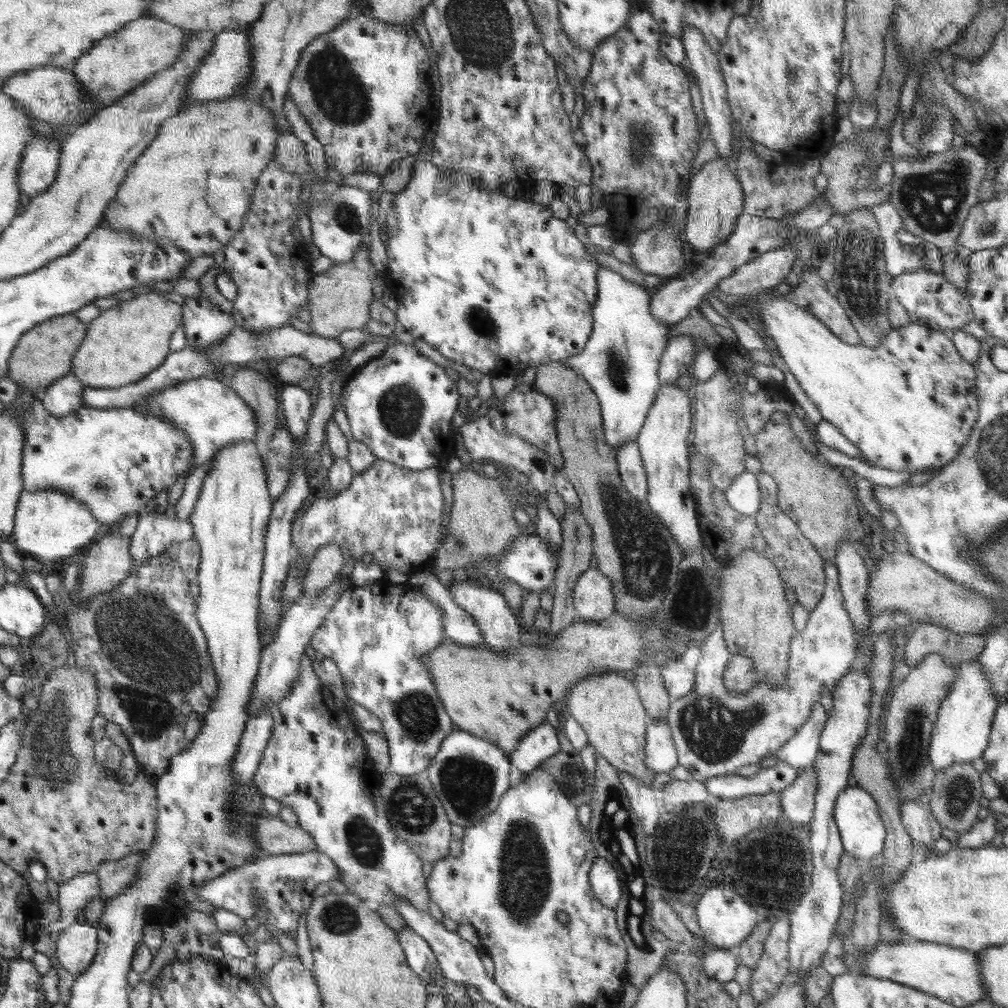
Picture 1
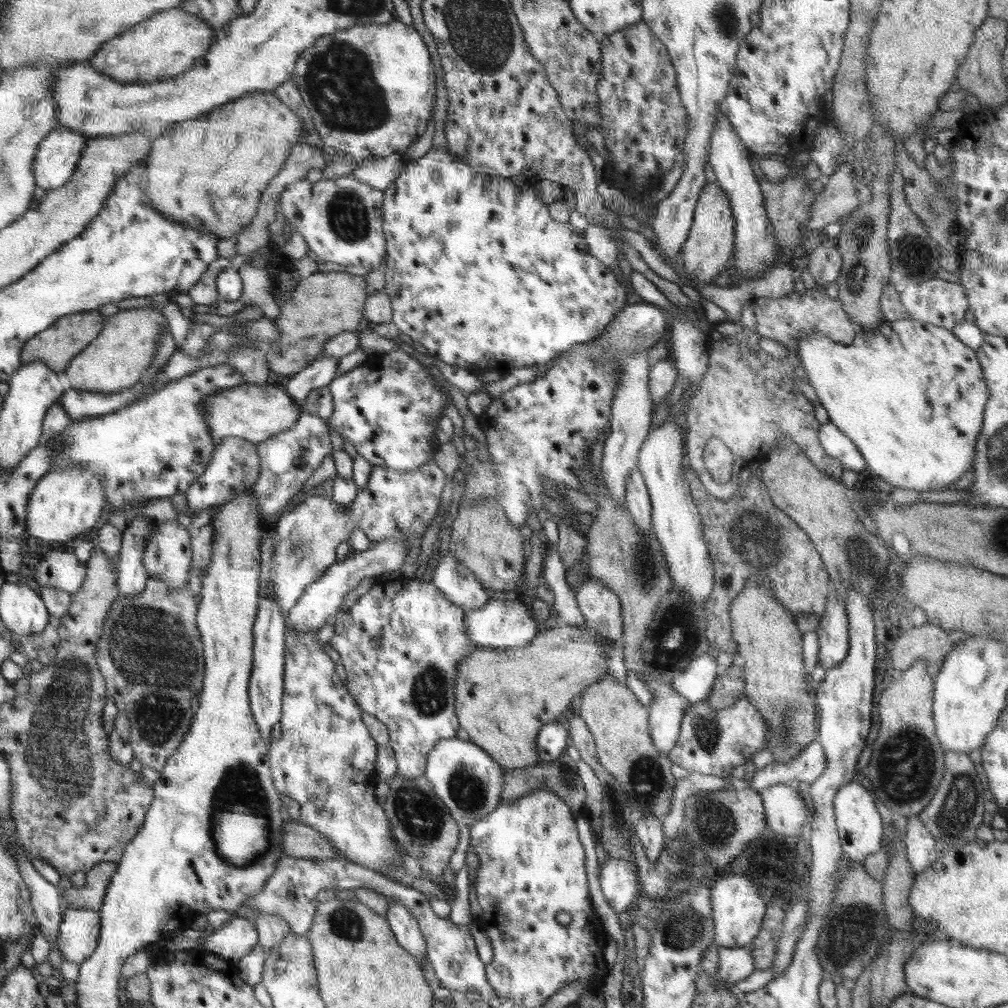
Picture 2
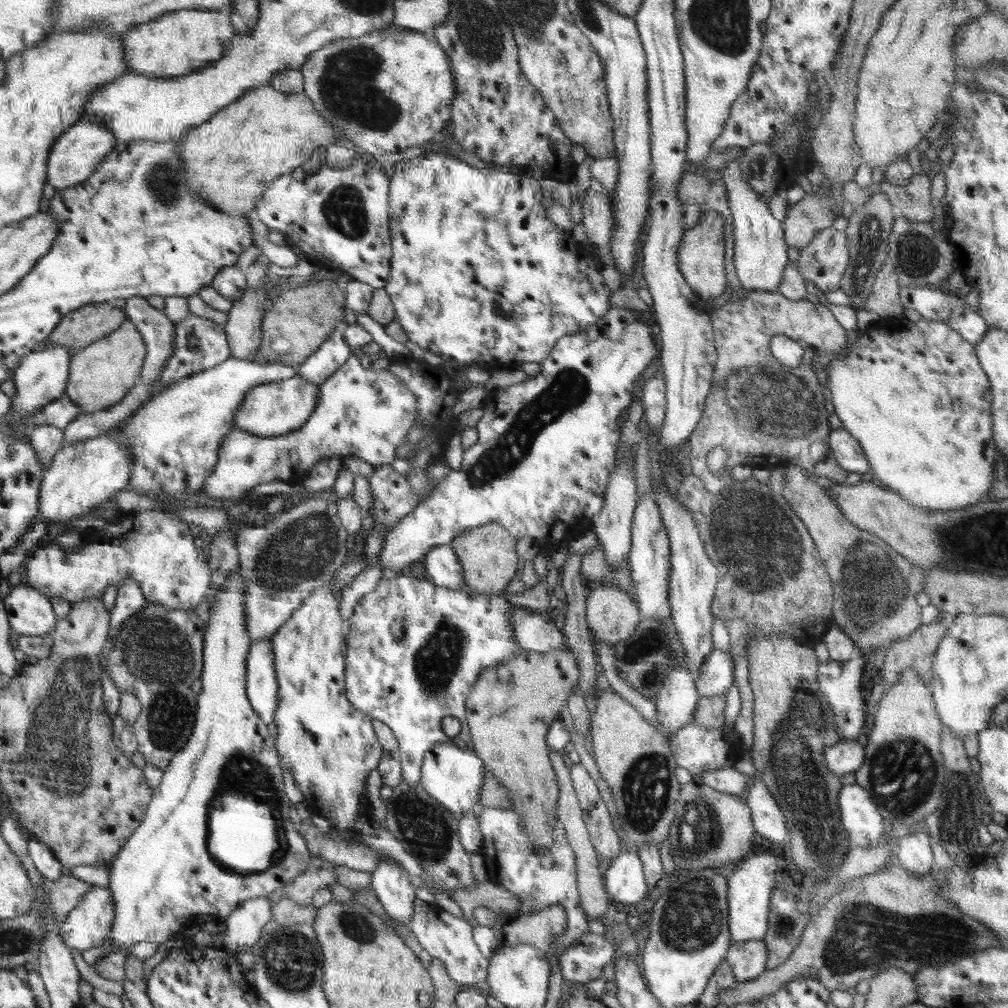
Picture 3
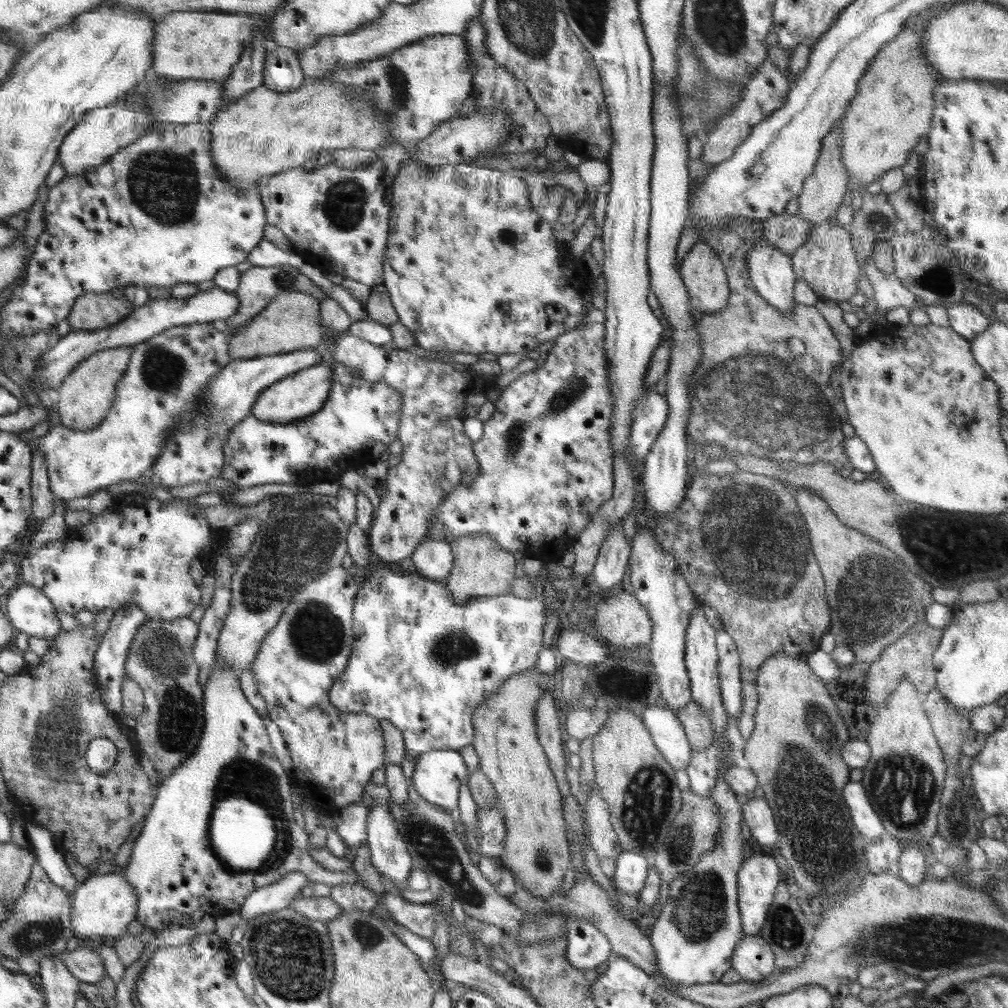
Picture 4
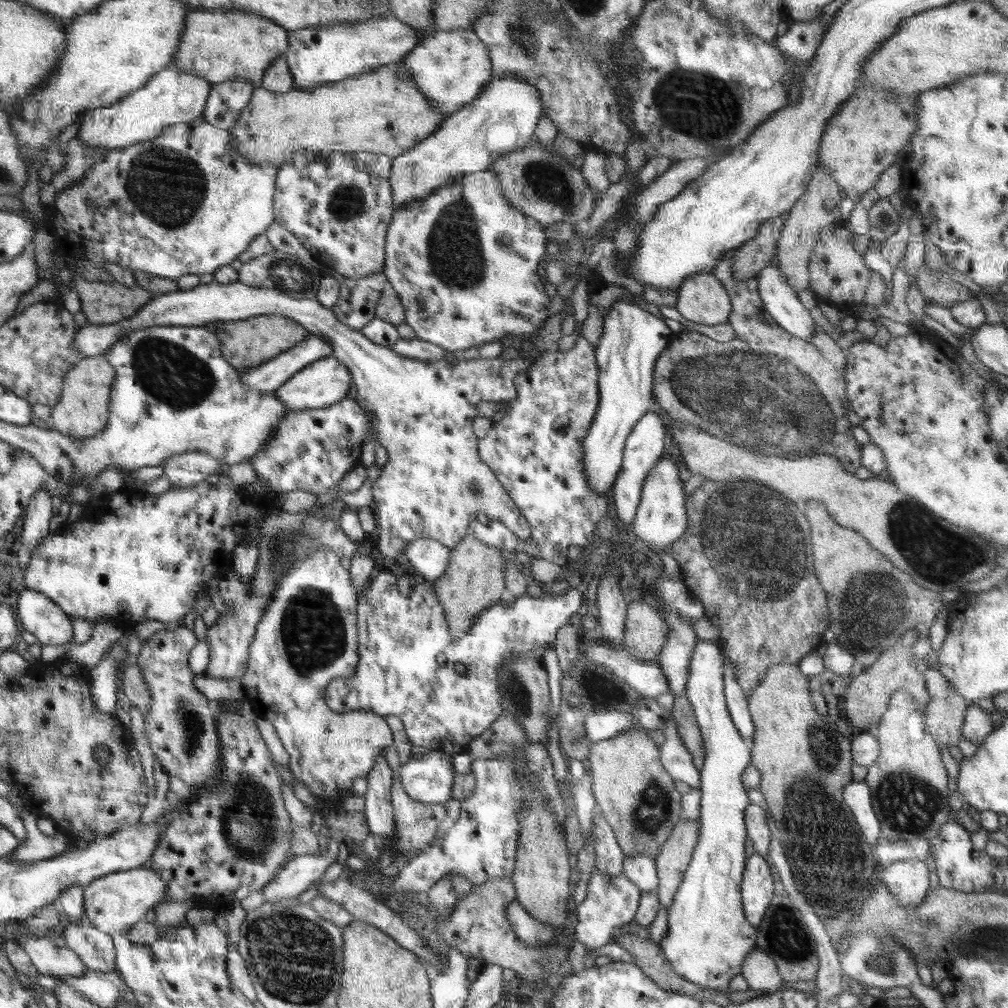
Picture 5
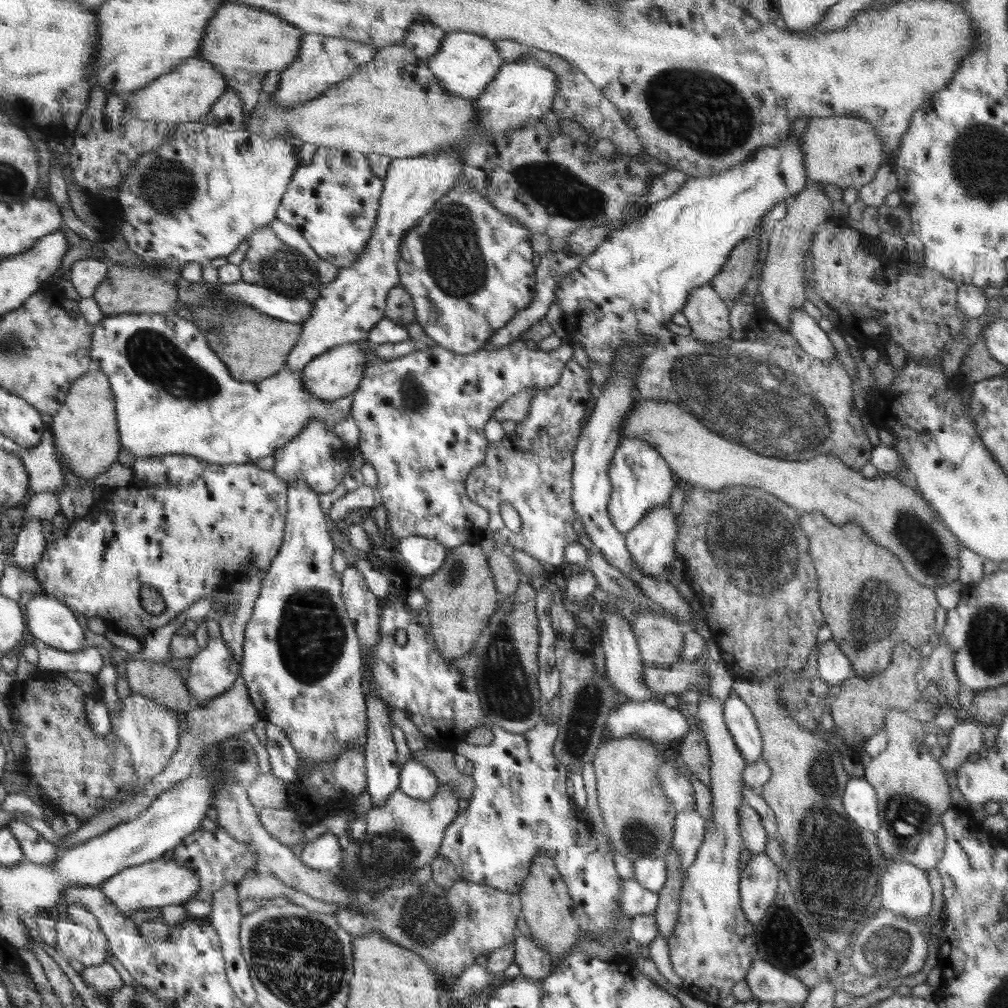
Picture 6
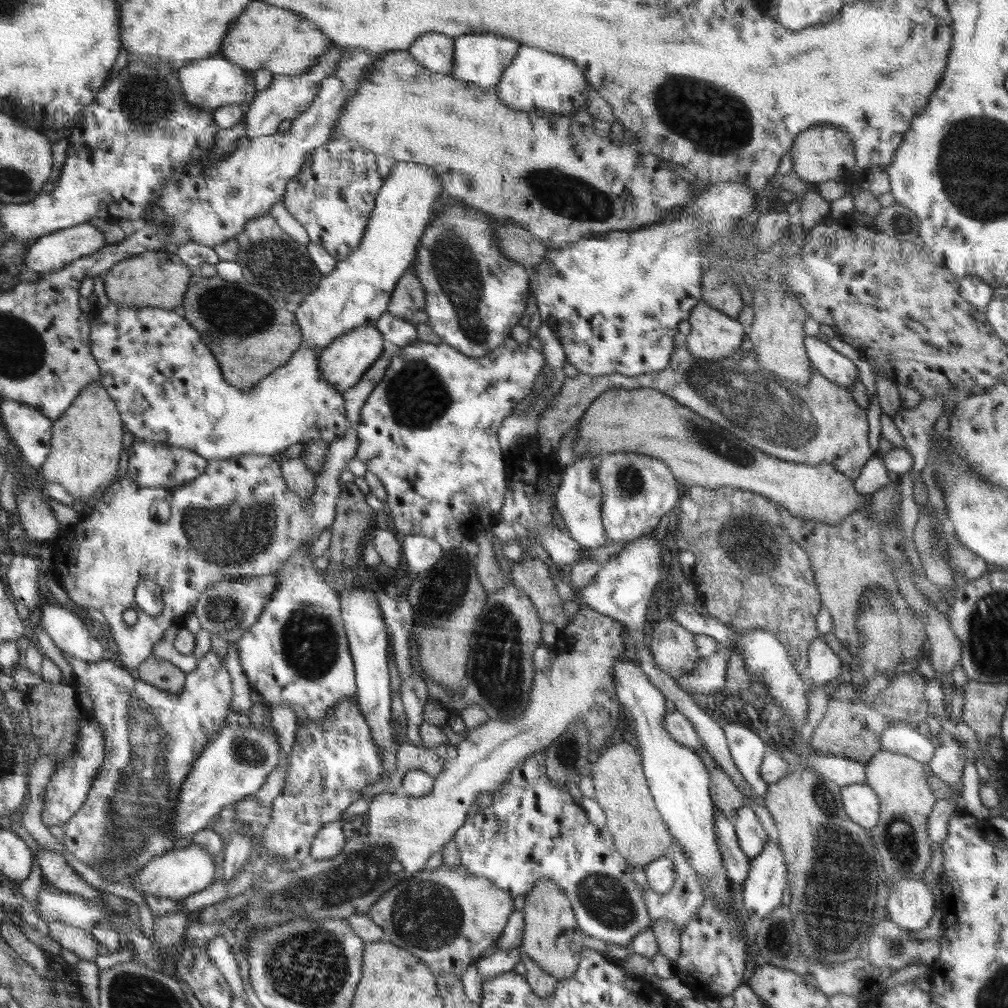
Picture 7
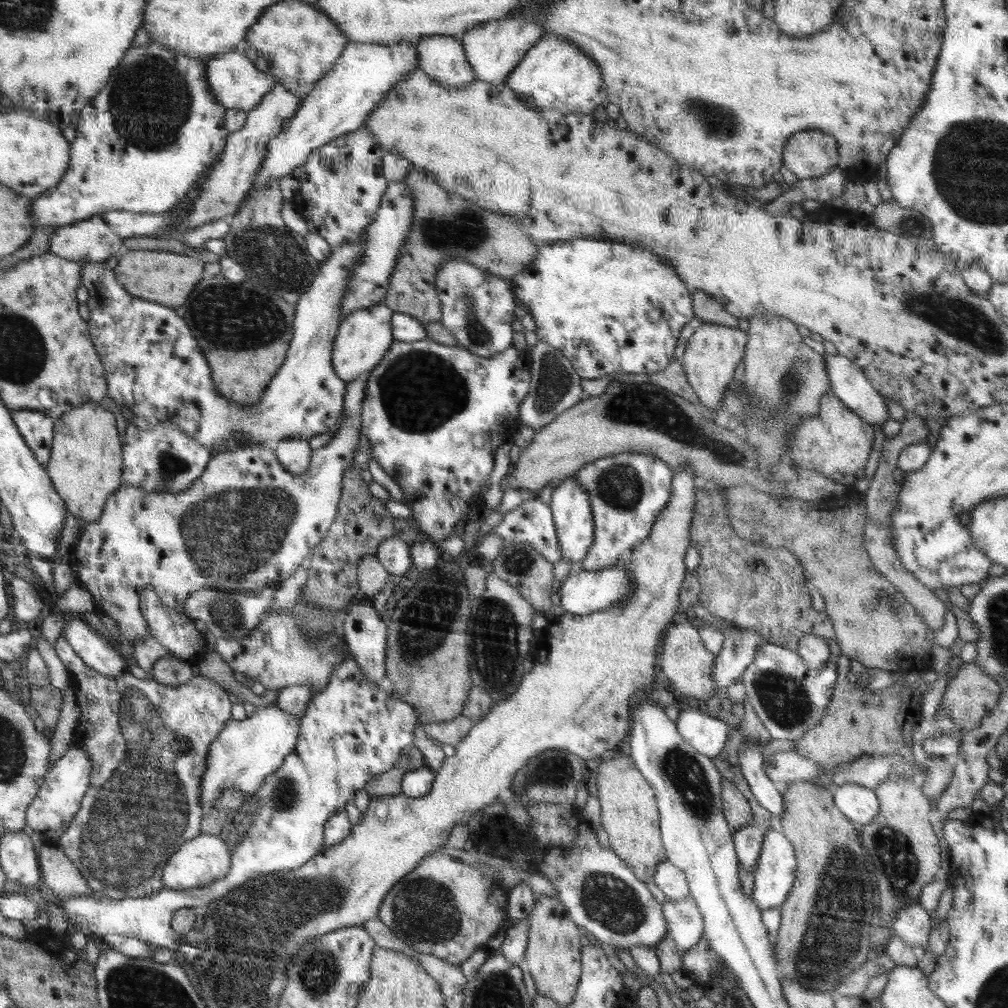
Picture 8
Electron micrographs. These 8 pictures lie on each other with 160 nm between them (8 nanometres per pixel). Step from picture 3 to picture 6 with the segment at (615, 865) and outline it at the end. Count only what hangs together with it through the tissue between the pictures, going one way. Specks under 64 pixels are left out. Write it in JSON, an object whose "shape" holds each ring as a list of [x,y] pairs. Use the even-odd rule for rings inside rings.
{"shape":[[[642,857],[634,862],[634,877],[646,894],[655,896],[660,893],[666,878],[668,878],[668,864],[664,857]]]}

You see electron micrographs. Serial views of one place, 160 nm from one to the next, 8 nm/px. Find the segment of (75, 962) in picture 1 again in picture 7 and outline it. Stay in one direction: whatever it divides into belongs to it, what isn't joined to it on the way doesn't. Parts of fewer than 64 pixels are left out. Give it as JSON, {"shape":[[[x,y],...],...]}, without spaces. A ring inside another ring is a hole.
{"shape":[[[186,841],[179,848],[151,859],[151,863],[144,867],[142,872],[134,876],[136,884],[132,884],[132,887],[138,893],[182,901],[204,891],[204,888],[208,888],[208,886],[215,883],[216,878],[219,876],[219,860],[211,856],[210,849]]]}

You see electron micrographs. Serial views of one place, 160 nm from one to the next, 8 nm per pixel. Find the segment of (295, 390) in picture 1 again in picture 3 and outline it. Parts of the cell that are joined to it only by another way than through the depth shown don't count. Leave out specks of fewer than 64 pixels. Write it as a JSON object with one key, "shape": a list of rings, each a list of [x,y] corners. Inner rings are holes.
{"shape":[[[345,322],[340,323],[326,342],[319,347],[319,350],[299,365],[298,374],[304,380],[310,380],[312,383],[321,386],[327,377],[332,376],[338,367],[348,360],[353,352],[343,341],[343,330]]]}

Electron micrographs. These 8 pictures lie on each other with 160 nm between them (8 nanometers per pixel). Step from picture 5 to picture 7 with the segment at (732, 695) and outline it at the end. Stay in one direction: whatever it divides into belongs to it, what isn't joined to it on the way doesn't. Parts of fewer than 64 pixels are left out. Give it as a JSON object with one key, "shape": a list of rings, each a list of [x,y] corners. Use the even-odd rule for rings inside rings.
{"shape":[[[735,720],[720,724],[725,732],[729,751],[741,775],[748,781],[759,797],[765,798],[768,784],[760,776],[760,767],[767,749],[758,734]]]}

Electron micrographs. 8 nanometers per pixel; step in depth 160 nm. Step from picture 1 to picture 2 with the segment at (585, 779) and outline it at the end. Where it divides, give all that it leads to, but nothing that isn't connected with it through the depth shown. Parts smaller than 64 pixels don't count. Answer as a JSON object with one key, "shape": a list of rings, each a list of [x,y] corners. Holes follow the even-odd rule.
{"shape":[[[564,751],[556,760],[538,763],[534,767],[524,767],[504,770],[504,786],[502,787],[501,800],[509,803],[515,801],[520,795],[524,795],[529,789],[546,789],[556,793],[576,814],[583,813],[586,800],[585,786],[580,778],[577,764],[570,755]]]}

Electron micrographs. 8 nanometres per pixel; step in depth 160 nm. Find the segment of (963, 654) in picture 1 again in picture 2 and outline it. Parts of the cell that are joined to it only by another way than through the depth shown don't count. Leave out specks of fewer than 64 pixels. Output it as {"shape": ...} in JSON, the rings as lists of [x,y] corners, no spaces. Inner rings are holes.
{"shape":[[[924,623],[919,628],[903,628],[894,638],[893,647],[890,651],[890,658],[892,660],[892,669],[895,671],[906,671],[912,667],[916,662],[924,660],[928,665],[926,672],[931,677],[936,677],[942,669],[942,662],[945,656],[961,642],[969,637],[969,634],[958,630],[944,630],[939,626]]]}

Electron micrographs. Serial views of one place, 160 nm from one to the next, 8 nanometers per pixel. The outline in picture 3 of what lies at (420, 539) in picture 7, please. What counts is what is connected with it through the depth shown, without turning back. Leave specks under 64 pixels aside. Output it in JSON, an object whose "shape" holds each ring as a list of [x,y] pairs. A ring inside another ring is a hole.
{"shape":[[[448,543],[432,547],[424,559],[427,576],[436,586],[466,590],[463,568],[454,549]]]}

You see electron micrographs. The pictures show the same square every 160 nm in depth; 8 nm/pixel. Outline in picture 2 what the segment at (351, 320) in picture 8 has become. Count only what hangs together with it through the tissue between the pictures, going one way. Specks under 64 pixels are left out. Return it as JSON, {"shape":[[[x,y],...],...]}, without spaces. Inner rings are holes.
{"shape":[[[244,384],[236,388],[228,388],[226,392],[216,392],[208,400],[208,425],[214,435],[214,443],[218,447],[227,437],[236,437],[252,442],[254,445],[263,443],[280,432],[288,431],[300,422],[303,408],[286,388],[276,384],[262,387]]]}

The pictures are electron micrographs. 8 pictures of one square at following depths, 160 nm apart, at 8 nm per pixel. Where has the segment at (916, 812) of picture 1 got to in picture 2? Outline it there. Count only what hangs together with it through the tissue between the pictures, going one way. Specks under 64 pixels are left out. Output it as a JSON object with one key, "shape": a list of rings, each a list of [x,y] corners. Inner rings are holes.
{"shape":[[[912,815],[904,820],[906,828],[902,839],[905,842],[908,864],[912,866],[914,875],[917,875],[928,870],[942,851],[938,850],[938,842],[923,825],[918,815]]]}

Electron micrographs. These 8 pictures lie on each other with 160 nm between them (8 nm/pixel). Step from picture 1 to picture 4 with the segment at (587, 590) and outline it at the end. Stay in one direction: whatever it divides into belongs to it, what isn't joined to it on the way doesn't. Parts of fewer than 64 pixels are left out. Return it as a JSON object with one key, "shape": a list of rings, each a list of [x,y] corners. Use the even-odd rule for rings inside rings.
{"shape":[[[626,587],[611,593],[610,597],[602,600],[596,605],[594,612],[594,632],[599,632],[602,638],[606,638],[608,645],[618,648],[638,649],[651,642],[653,629],[652,621],[648,611],[638,602],[638,599]]]}

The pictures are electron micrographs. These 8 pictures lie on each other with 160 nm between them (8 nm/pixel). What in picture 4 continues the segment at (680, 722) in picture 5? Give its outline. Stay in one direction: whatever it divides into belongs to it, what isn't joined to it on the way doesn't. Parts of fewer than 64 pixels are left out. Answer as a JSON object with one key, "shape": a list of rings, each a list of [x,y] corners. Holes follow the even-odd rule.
{"shape":[[[690,701],[682,710],[676,710],[691,748],[704,750],[713,743],[713,726],[708,713],[697,702]]]}

